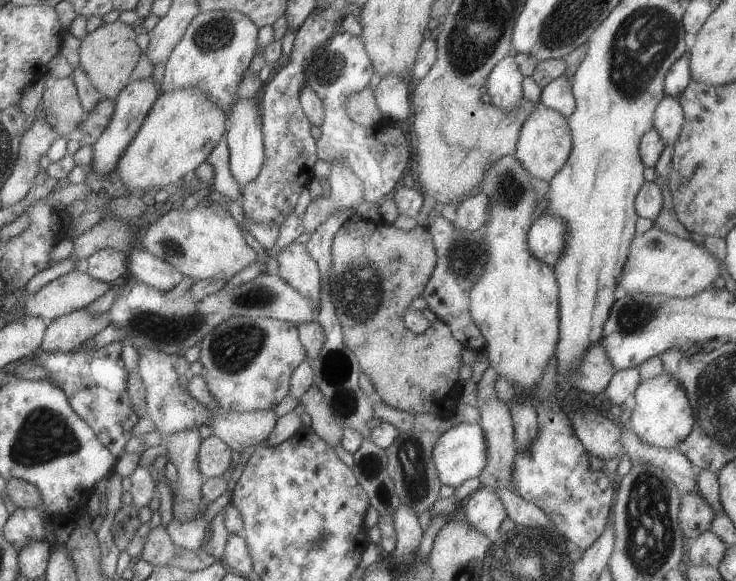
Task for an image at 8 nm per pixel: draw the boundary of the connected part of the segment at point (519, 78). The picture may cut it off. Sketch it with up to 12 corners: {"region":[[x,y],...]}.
{"region":[[506,55],[490,70],[483,91],[490,104],[522,104],[523,75]]}

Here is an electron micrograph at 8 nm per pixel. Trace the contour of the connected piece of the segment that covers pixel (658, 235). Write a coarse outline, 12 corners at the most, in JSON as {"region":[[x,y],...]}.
{"region":[[636,234],[617,290],[690,297],[720,276],[703,244]]}

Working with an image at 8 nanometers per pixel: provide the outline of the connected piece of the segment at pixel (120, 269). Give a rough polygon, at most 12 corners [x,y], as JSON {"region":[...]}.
{"region":[[102,248],[87,258],[94,279],[115,285],[129,277],[127,254]]}

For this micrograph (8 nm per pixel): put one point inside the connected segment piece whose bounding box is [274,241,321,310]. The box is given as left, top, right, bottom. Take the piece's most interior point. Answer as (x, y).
(295, 266)

